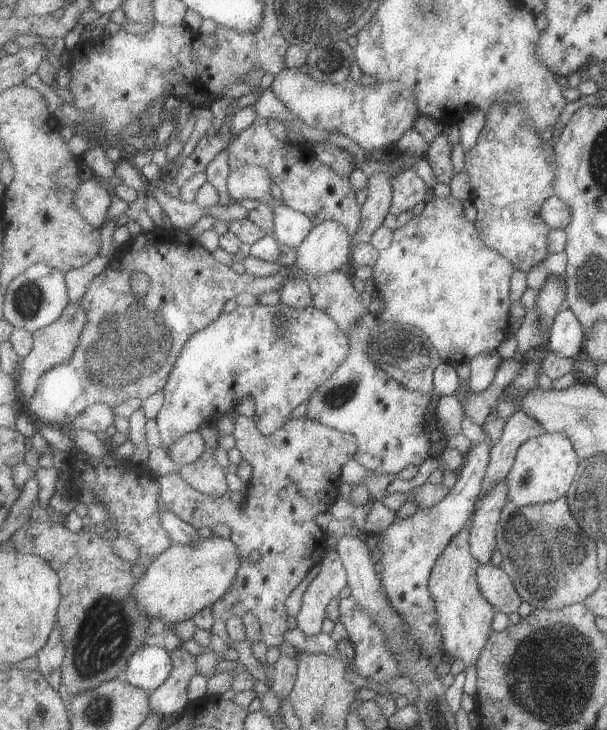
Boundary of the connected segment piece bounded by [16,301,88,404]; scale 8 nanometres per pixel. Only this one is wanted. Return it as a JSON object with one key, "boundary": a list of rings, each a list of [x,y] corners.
{"boundary":[[[71,301],[61,318],[34,332],[34,350],[29,356],[19,361],[20,368],[16,375],[21,401],[27,404],[35,396],[40,380],[47,371],[74,357],[87,321],[88,316],[81,302]]]}

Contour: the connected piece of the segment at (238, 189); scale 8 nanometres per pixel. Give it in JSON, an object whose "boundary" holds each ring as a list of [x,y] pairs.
{"boundary":[[[259,165],[239,167],[232,170],[228,178],[229,196],[239,203],[250,198],[273,206],[276,198],[271,190],[274,186],[271,171]]]}

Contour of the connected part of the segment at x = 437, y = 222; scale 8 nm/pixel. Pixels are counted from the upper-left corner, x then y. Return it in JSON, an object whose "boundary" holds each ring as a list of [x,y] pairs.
{"boundary":[[[447,196],[444,198],[436,197],[431,202],[425,204],[419,216],[414,216],[409,224],[398,227],[394,231],[393,244],[388,249],[380,251],[377,261],[373,264],[373,278],[375,284],[380,287],[382,300],[385,302],[384,311],[379,318],[387,322],[405,323],[420,328],[432,340],[435,348],[441,352],[442,359],[450,364],[470,361],[479,353],[491,352],[505,338],[505,332],[507,332],[507,310],[509,310],[509,276],[513,272],[511,263],[501,254],[489,248],[481,240],[481,236],[479,236],[477,229],[474,227],[474,223],[465,220],[461,203],[462,201]]]}

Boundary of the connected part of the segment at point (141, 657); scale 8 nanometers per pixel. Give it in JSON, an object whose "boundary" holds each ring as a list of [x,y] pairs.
{"boundary":[[[145,644],[131,656],[124,679],[151,693],[165,684],[172,668],[169,651]]]}

